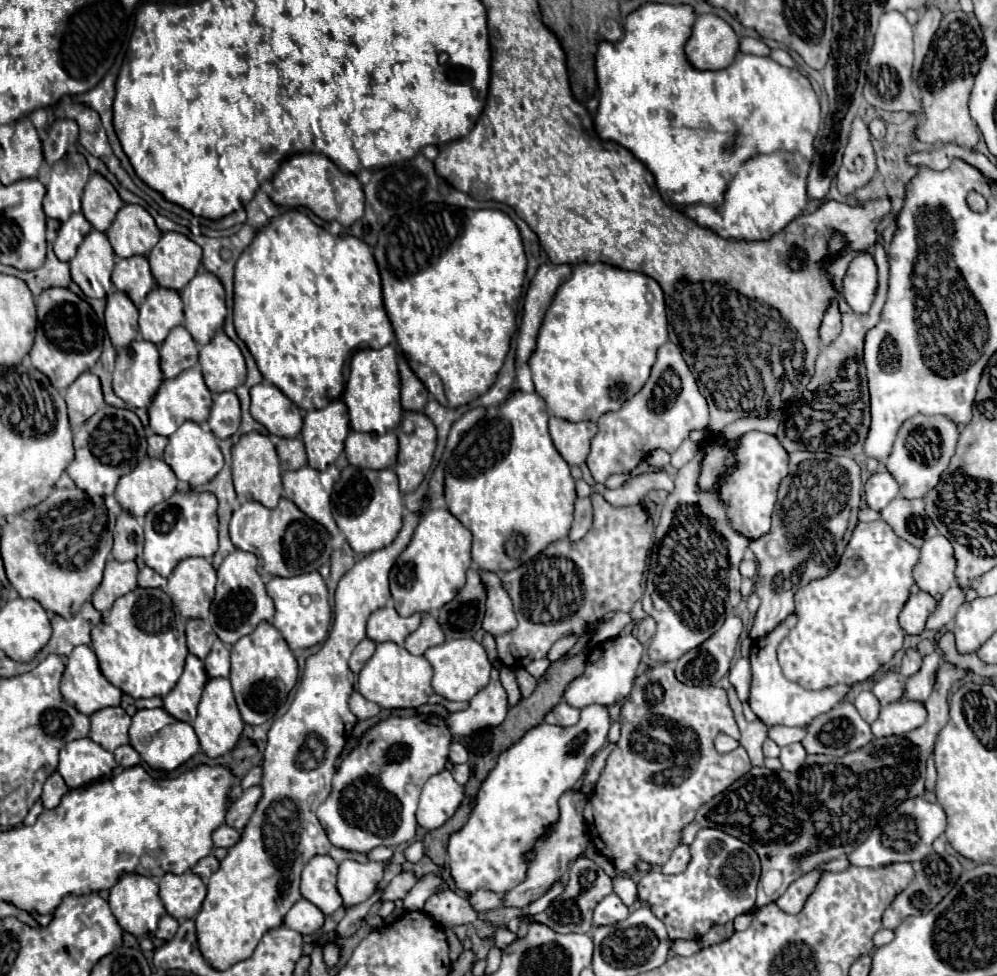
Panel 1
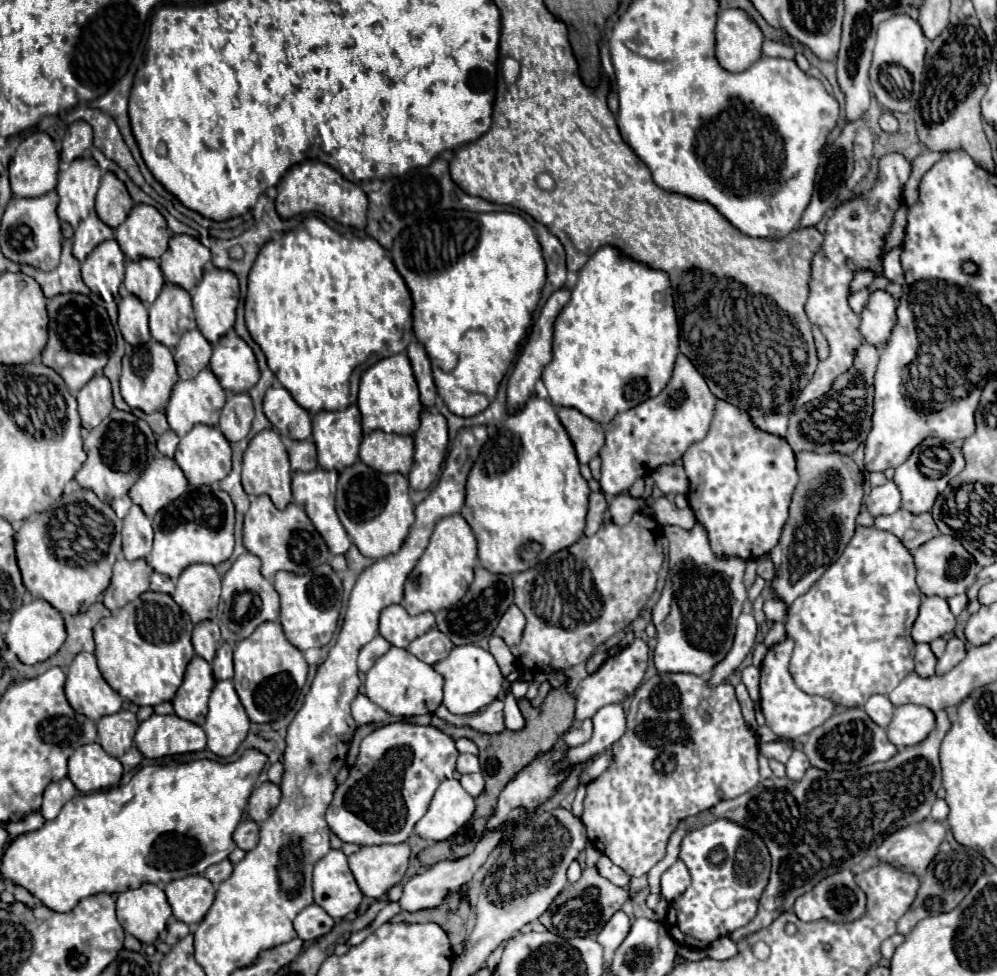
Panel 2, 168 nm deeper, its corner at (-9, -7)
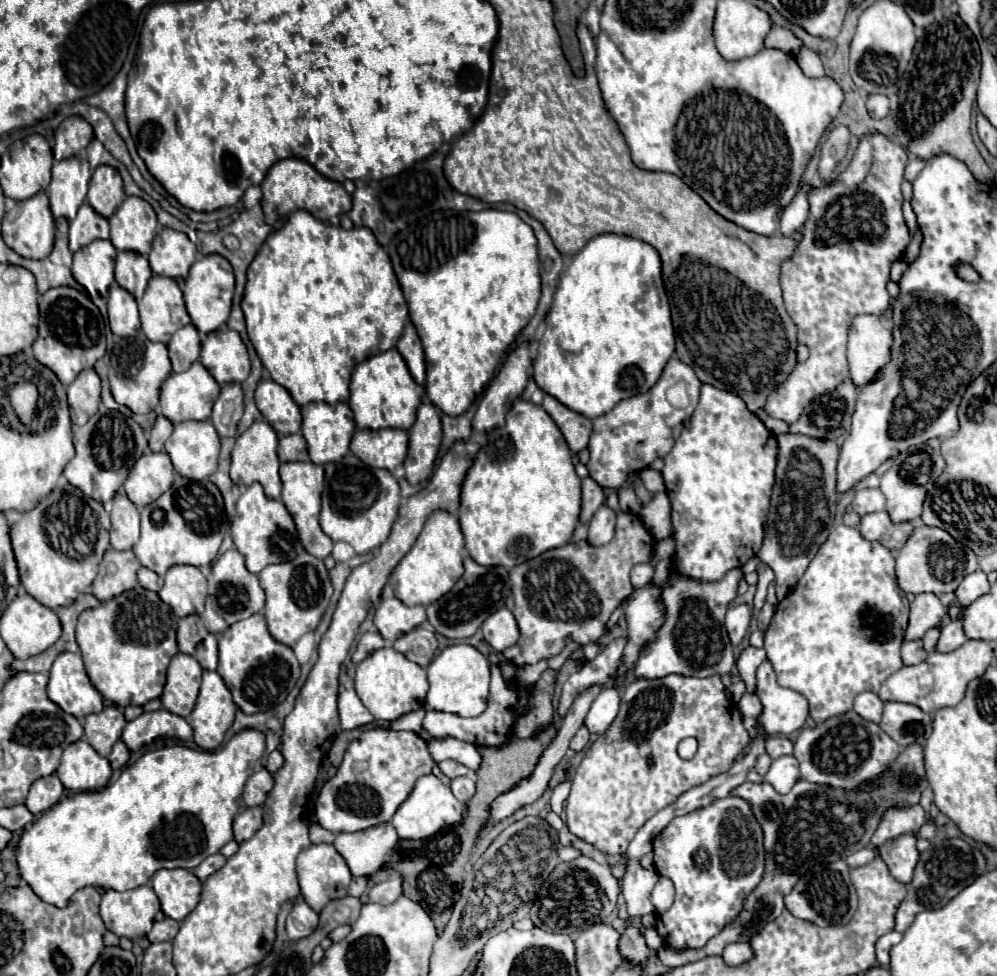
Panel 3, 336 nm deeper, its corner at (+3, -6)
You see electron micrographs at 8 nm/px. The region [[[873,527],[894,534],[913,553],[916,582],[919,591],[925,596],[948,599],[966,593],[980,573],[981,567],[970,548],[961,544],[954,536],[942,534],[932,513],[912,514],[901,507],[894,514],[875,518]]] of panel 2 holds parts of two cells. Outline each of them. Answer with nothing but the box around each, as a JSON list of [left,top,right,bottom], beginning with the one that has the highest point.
[[873,507,941,553],[913,533,981,599]]

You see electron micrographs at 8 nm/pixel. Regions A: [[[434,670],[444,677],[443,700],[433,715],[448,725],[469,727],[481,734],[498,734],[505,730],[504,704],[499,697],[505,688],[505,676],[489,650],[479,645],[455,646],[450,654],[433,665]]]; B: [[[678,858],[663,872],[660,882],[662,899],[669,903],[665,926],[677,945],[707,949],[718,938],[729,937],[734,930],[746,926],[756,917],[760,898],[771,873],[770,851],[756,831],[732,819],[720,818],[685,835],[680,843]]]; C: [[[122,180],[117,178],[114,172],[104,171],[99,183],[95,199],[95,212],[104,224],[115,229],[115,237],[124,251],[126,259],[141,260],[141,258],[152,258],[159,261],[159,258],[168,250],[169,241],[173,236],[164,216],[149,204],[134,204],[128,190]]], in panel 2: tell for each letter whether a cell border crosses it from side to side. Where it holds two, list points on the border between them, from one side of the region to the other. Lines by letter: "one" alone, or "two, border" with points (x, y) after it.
A: two, border (498, 697), (472, 714), (458, 715), (445, 705), (442, 705)
B: two, border (679, 860), (685, 865), (690, 876), (690, 882), (685, 890), (669, 903)
C: two, border (134, 204), (123, 220), (114, 228)

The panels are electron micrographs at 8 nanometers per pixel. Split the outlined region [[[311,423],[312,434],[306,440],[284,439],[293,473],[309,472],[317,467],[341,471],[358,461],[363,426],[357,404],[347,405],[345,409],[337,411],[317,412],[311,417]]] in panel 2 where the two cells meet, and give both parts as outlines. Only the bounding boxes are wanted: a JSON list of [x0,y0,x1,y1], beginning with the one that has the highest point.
[[311,404,363,471],[284,437,319,473]]

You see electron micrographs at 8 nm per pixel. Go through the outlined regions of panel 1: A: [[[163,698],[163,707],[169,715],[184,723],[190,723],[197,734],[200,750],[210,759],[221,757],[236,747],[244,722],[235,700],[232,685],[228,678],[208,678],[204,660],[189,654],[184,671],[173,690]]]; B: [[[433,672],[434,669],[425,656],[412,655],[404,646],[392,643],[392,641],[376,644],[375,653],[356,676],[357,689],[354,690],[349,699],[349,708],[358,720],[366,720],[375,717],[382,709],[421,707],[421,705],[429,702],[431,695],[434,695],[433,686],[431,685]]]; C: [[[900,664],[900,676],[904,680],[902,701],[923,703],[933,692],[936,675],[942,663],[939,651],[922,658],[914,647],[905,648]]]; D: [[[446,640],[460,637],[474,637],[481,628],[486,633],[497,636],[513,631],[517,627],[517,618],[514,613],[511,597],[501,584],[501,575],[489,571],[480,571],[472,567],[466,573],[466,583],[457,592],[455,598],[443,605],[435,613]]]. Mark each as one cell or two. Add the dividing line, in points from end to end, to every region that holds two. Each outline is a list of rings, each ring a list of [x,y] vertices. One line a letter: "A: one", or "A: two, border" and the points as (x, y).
A: two, border (208, 678), (202, 688), (196, 716), (192, 723)
B: two, border (357, 689), (366, 698), (382, 708)
C: two, border (923, 658), (918, 669), (903, 679)
D: two, border (478, 570), (480, 583), (485, 593), (482, 627)

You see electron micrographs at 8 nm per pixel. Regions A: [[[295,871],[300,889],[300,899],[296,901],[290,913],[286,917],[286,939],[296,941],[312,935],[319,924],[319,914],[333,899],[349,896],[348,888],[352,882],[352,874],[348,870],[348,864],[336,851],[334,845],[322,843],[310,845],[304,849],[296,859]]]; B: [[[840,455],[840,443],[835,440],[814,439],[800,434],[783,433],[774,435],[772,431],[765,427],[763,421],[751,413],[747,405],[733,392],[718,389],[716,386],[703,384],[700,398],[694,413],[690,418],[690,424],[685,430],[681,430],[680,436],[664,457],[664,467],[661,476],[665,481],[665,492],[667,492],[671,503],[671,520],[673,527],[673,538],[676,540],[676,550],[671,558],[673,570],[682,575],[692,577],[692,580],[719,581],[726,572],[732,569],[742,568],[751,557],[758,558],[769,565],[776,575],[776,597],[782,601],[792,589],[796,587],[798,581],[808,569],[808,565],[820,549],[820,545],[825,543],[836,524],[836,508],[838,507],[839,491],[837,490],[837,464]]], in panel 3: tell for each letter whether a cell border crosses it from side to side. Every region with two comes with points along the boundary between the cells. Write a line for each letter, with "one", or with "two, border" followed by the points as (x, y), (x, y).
A: two, border (300, 899), (310, 907), (319, 913)
B: two, border (777, 436), (774, 484), (762, 543), (757, 555)

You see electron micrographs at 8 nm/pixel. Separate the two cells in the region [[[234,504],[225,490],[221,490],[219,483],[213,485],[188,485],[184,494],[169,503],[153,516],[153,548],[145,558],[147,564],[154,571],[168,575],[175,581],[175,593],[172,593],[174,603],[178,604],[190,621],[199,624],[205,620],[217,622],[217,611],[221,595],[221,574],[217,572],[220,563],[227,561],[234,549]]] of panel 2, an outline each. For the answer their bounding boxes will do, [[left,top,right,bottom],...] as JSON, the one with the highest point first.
[[145,483,236,581],[171,563,221,624]]

